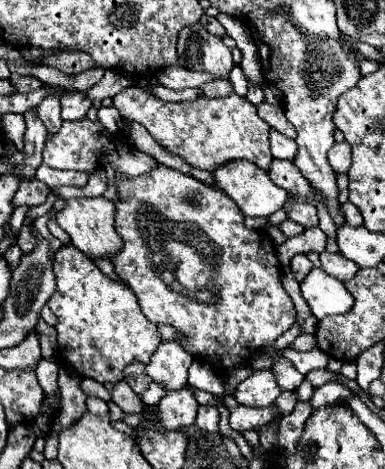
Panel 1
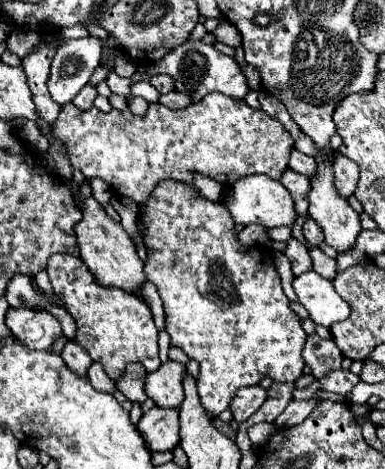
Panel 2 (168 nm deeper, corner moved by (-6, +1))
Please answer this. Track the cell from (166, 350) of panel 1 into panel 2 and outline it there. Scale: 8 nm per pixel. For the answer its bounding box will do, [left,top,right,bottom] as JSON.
[144,361,186,409]

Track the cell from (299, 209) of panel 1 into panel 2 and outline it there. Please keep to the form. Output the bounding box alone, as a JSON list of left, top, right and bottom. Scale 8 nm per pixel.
[302,219,322,247]

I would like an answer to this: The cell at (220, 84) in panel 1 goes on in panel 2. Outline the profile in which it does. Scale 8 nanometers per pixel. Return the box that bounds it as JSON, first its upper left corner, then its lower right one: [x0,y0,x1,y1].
[158,91,190,109]

